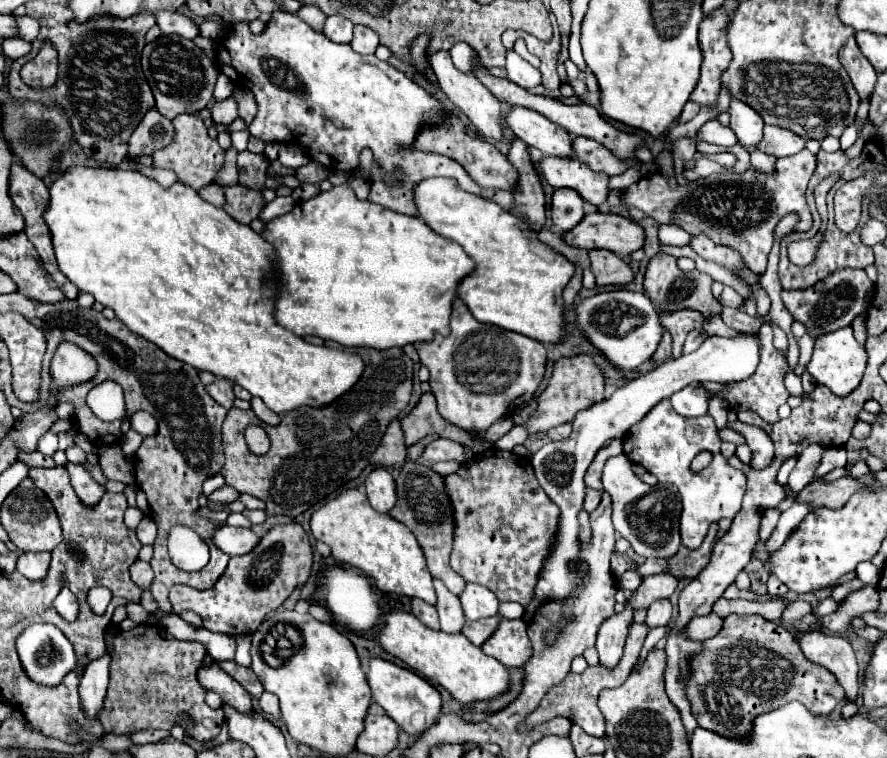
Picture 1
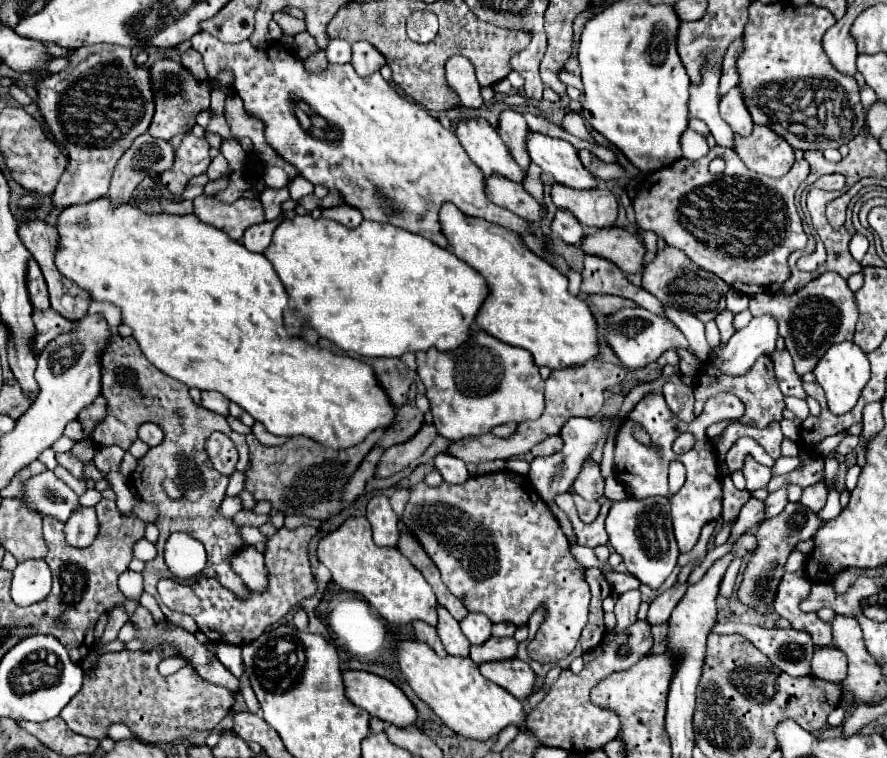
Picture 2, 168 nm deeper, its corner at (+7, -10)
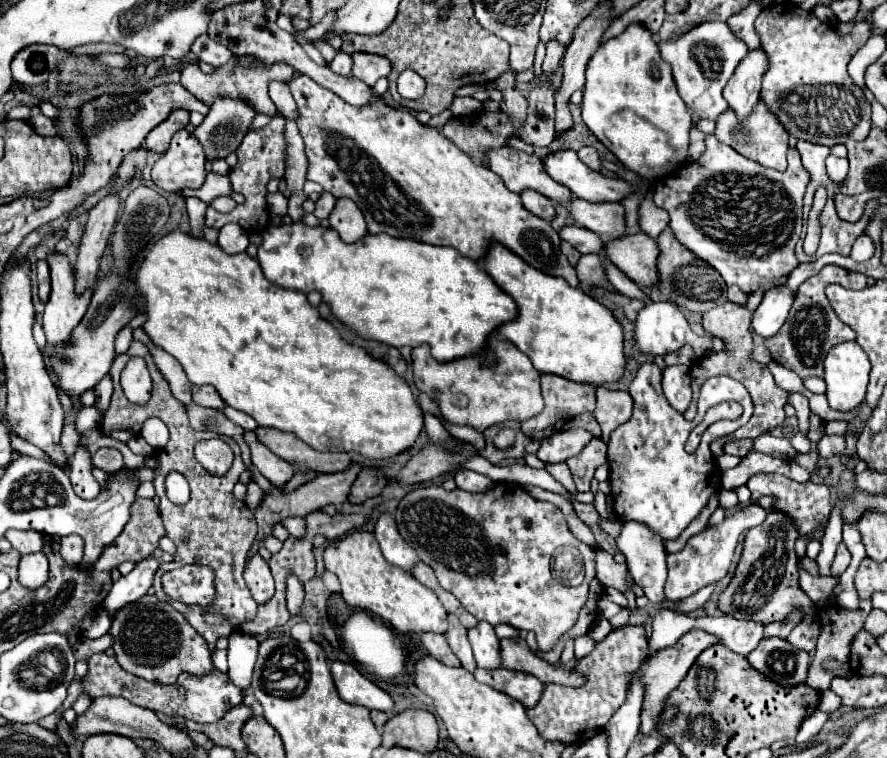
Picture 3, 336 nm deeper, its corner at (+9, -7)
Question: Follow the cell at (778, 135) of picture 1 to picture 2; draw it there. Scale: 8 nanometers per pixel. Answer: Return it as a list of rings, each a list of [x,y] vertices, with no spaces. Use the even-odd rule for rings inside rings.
[[[754,126],[748,138],[736,136],[736,152],[750,170],[774,178],[784,176],[794,162],[794,150],[768,126]]]

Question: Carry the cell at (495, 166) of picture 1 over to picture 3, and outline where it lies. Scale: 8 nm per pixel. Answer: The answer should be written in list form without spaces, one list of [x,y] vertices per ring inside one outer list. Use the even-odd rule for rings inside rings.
[[[524,191],[522,195],[522,203],[524,203],[524,207],[530,211],[530,213],[534,213],[534,215],[538,215],[540,219],[546,219],[546,221],[552,221],[554,219],[554,201],[552,199],[548,199],[548,197],[542,197],[540,193],[536,193],[536,191]]]

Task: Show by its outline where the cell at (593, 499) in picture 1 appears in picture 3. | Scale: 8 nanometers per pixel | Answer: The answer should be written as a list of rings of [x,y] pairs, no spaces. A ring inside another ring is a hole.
[[[574,503],[574,509],[576,509],[576,515],[586,523],[586,525],[594,525],[594,523],[600,523],[600,525],[604,525],[606,521],[598,515],[598,511],[594,509],[594,505],[592,503]]]

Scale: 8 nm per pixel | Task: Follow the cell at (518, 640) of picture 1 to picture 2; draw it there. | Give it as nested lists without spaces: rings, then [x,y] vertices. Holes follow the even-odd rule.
[[[508,658],[506,662],[482,662],[480,672],[514,694],[518,700],[524,700],[526,696],[532,694],[534,688],[534,672],[532,668],[522,662],[520,658]]]

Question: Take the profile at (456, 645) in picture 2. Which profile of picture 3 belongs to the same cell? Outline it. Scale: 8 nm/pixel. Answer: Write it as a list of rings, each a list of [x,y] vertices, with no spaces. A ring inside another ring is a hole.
[[[448,615],[448,623],[450,623],[450,629],[448,629],[448,633],[446,633],[446,639],[448,639],[448,643],[450,643],[450,649],[452,649],[454,655],[460,659],[462,667],[468,669],[470,673],[474,673],[476,661],[474,661],[474,655],[472,655],[472,649],[470,649],[470,641],[468,641],[466,629],[464,629],[462,623],[458,621],[458,617],[454,617],[454,615]]]

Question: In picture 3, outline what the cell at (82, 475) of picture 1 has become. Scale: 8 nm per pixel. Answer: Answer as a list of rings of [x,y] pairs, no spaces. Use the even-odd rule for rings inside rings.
[[[66,535],[60,539],[60,555],[62,559],[66,561],[68,567],[76,567],[80,565],[82,561],[82,555],[84,555],[84,543],[82,543],[82,537],[78,535]]]

